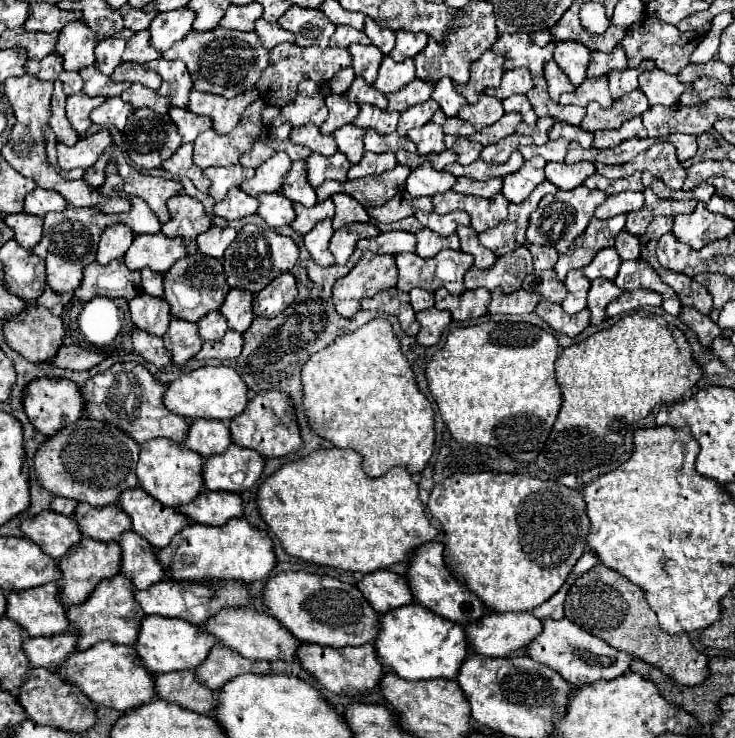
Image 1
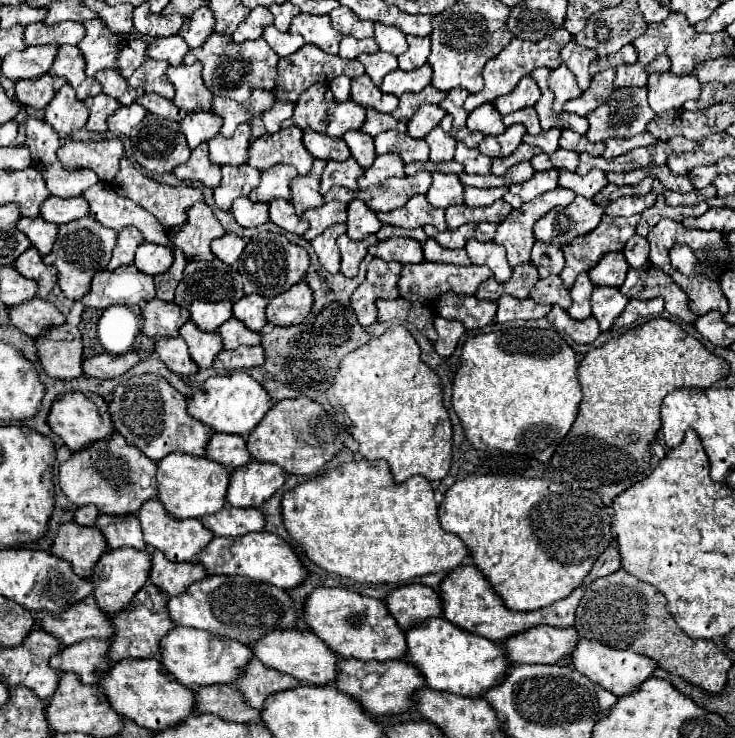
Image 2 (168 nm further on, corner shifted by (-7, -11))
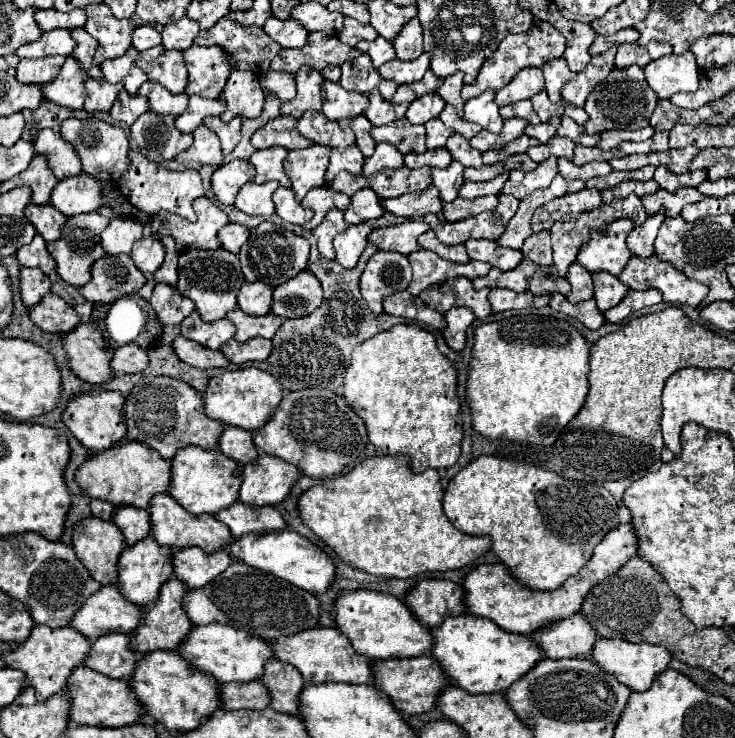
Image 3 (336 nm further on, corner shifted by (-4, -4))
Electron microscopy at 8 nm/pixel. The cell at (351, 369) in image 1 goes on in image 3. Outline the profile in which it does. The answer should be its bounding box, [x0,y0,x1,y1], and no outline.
[344,324,462,472]

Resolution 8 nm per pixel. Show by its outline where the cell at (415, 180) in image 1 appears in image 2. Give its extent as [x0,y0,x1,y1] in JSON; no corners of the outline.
[427,173,463,209]

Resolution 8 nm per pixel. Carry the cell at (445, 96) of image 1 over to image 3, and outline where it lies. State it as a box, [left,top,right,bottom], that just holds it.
[438,72,464,116]

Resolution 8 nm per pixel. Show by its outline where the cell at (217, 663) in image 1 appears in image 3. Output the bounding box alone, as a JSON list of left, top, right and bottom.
[260,660,304,714]

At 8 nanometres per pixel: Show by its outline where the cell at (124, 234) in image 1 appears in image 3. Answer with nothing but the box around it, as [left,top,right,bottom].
[102,216,144,256]

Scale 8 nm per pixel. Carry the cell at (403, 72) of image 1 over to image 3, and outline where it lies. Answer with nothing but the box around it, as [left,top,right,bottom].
[378,52,430,86]

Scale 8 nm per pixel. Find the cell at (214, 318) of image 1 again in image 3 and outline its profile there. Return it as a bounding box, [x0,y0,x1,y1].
[226,308,282,342]

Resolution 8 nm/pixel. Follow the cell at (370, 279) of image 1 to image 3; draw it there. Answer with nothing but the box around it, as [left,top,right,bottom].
[360,250,412,314]

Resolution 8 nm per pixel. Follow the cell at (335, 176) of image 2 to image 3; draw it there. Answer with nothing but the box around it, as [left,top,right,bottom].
[326,146,364,184]

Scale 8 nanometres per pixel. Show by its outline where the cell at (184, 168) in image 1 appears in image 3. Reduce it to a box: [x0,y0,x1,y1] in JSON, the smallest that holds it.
[176,126,222,166]

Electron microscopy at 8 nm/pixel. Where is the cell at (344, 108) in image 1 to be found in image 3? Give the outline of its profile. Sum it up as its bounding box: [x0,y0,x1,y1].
[324,82,368,120]

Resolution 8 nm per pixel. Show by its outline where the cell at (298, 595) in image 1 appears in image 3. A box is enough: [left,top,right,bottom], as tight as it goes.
[330,590,430,660]

